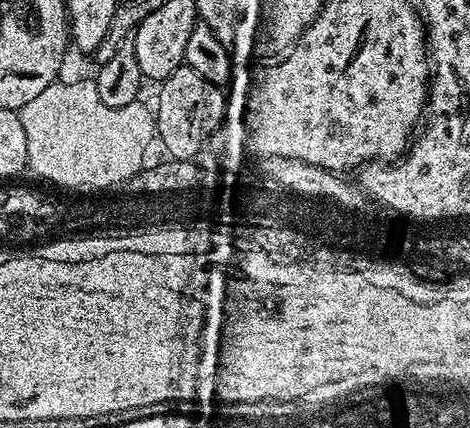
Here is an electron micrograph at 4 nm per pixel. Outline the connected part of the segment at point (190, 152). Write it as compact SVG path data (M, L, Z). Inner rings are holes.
M186 64L179 65L166 80L159 82L158 89L160 94L156 97L156 105L154 104L155 136L164 144L169 158L188 161L199 158L200 148L207 143L208 136L211 133L213 136L224 121L225 90L219 85L209 83L207 79L202 79L202 75L190 71L190 67Z

